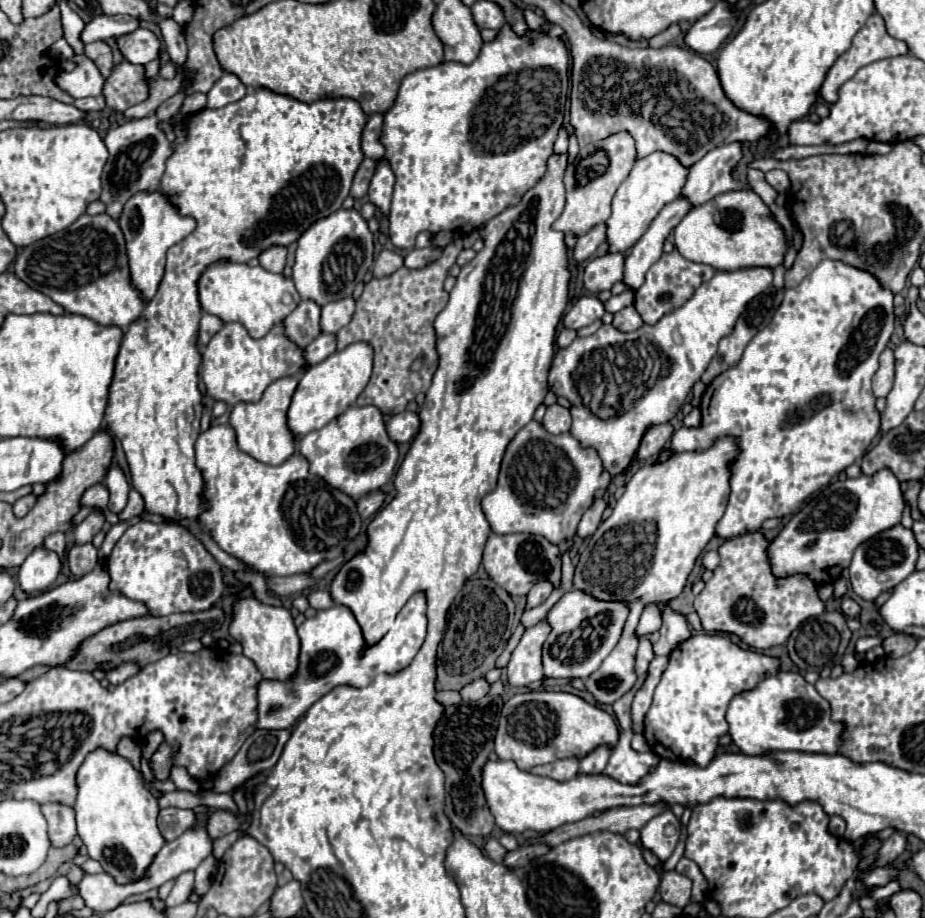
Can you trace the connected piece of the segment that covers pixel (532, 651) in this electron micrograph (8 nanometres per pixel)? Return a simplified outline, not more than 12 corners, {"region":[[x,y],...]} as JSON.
{"region":[[546,619],[526,629],[508,663],[508,683],[526,687],[544,677]]}

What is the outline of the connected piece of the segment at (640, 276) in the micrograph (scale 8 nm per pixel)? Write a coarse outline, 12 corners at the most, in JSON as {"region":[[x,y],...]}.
{"region":[[680,195],[654,217],[624,267],[634,291],[666,237],[694,205]]}

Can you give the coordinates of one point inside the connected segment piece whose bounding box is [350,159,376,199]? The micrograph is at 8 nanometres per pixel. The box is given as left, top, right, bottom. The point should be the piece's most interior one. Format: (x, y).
(364, 174)

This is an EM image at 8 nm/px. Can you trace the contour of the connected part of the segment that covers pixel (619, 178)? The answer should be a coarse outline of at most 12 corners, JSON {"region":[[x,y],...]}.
{"region":[[626,131],[582,147],[552,227],[582,237],[608,221],[636,163]]}

